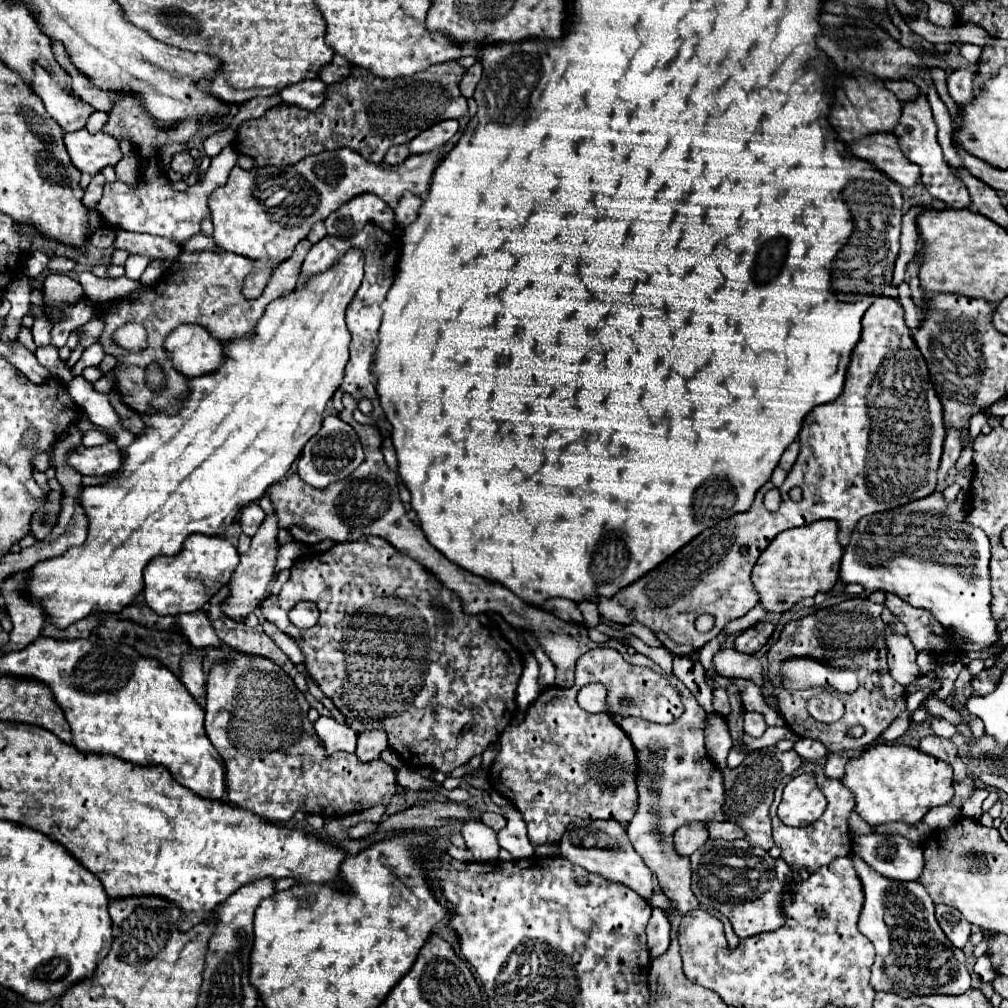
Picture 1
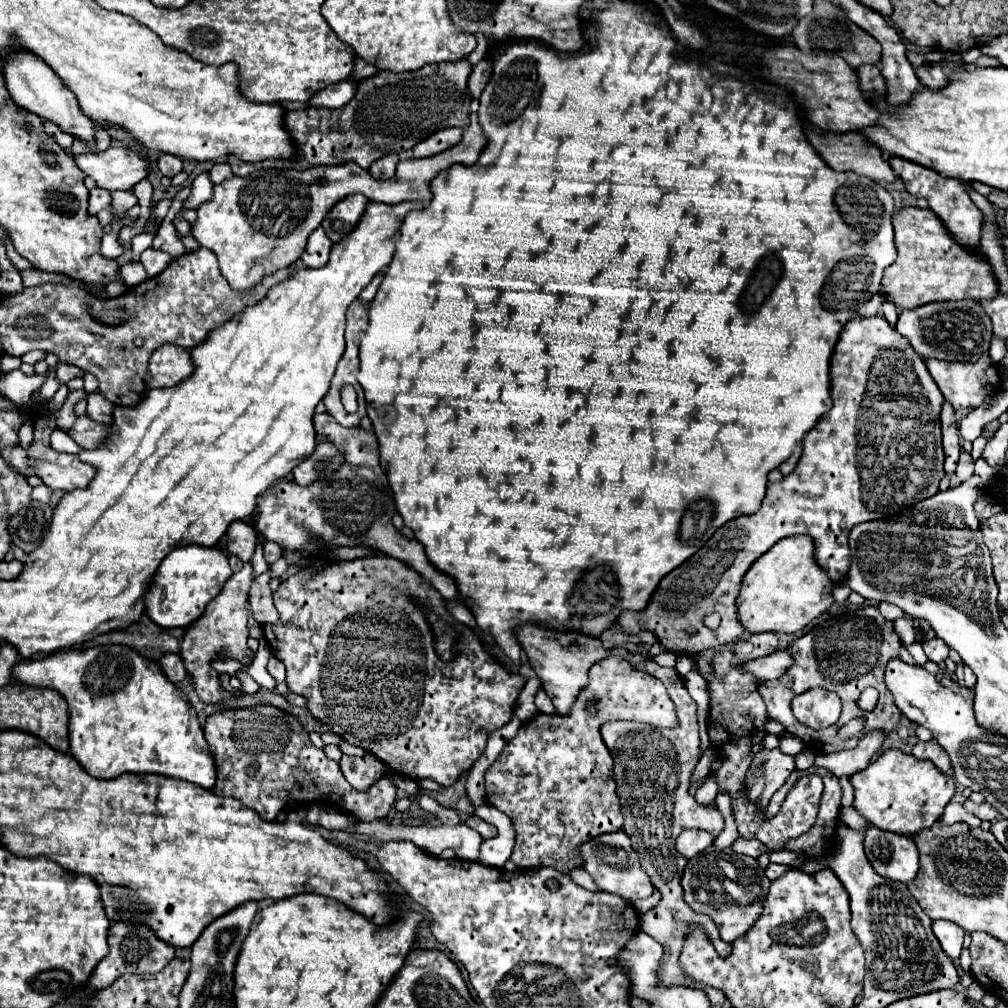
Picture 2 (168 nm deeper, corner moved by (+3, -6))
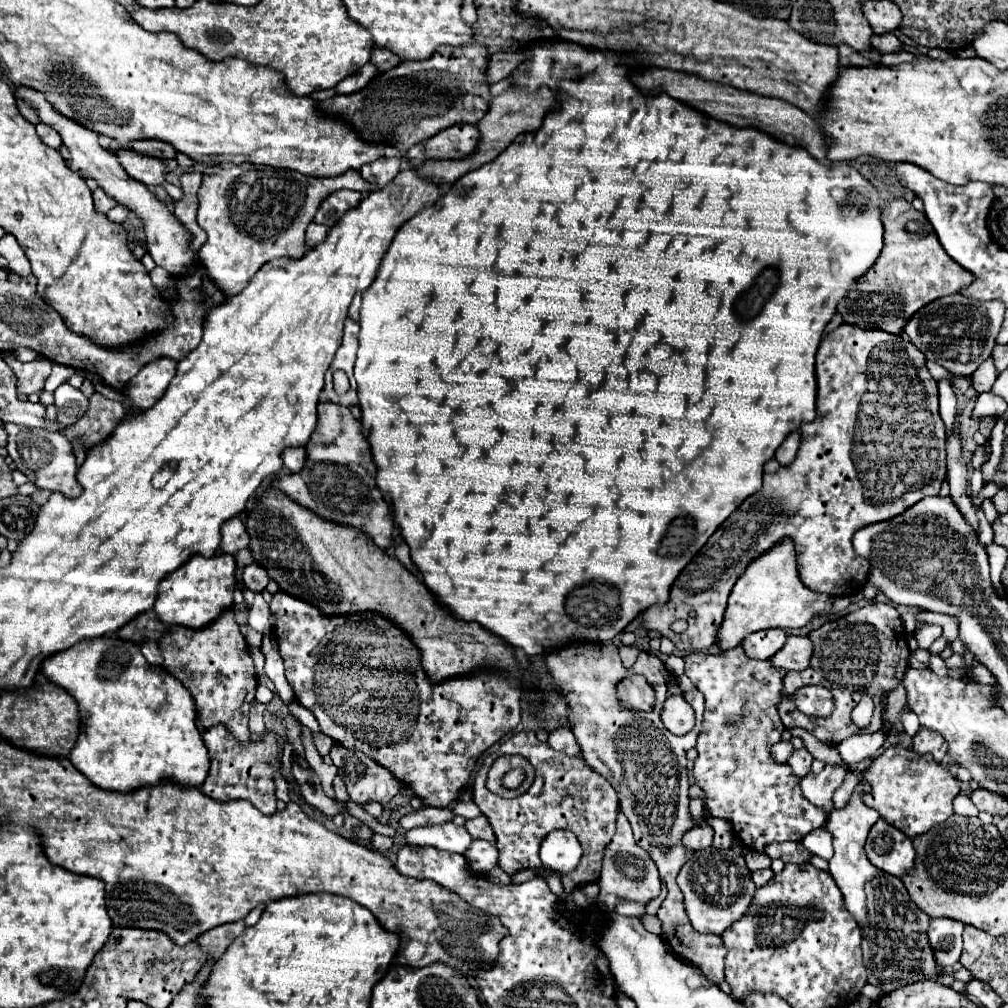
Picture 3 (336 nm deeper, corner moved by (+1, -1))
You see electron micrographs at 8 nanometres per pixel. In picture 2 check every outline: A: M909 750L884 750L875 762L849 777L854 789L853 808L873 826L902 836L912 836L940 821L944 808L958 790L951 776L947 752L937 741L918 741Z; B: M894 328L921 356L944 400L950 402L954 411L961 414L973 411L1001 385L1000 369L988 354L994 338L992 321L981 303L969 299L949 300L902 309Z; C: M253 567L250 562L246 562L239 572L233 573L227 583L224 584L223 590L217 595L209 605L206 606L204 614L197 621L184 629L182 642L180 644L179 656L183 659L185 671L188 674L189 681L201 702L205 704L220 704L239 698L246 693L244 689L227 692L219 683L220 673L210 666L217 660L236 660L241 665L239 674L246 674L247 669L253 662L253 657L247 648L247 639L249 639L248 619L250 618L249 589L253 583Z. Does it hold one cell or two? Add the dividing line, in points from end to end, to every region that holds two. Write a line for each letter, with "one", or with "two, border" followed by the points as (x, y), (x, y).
A: two, border (907, 751), (916, 757), (928, 759), (943, 772), (950, 774)
B: two, border (987, 353), (983, 352), (971, 363), (962, 360), (946, 362), (935, 358), (923, 360)
C: one

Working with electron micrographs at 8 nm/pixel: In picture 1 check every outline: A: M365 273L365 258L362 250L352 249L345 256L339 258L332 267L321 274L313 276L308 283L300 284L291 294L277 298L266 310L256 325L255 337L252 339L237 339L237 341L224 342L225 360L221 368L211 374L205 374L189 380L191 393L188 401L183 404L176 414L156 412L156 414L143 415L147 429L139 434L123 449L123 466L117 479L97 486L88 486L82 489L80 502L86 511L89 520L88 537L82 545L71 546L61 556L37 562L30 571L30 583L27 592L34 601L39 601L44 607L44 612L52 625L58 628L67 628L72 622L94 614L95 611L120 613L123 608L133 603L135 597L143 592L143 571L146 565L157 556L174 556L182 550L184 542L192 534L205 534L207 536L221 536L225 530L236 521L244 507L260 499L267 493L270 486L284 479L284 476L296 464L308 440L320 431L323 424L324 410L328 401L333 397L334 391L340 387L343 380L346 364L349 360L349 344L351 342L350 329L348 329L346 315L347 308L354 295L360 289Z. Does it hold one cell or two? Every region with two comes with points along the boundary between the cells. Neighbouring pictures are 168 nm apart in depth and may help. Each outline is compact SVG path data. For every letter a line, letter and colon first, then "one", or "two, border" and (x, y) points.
A: one

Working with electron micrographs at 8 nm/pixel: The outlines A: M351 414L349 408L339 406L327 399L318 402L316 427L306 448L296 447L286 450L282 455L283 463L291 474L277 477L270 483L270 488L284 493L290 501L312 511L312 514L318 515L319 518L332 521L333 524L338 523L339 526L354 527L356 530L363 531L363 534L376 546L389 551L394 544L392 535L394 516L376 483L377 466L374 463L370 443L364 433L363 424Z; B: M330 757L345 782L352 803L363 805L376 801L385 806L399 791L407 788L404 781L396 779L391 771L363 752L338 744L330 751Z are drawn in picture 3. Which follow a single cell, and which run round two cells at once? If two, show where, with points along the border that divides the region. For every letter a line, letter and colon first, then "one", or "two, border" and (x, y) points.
A: two, border (306, 448), (304, 465), (300, 470), (291, 474)
B: one

